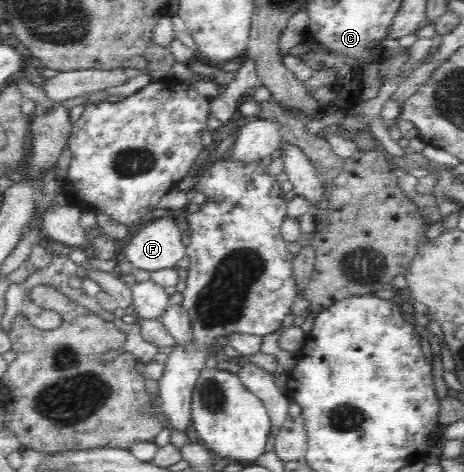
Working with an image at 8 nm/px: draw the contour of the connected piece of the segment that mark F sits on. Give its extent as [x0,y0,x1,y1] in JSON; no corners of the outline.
[122,216,187,272]

